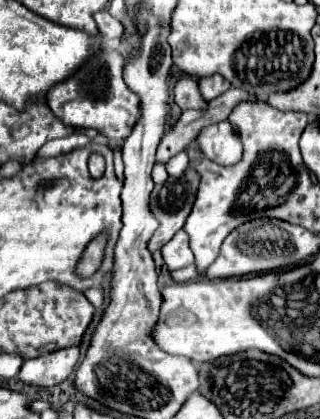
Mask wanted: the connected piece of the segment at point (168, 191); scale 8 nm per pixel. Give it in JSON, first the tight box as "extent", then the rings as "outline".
{"extent":[148,167,200,249],"outline":[[[188,167],[182,177],[168,177],[166,183],[156,185],[150,197],[150,209],[154,211],[160,227],[152,235],[148,249],[160,249],[176,231],[180,231],[186,223],[186,217],[192,211],[192,203],[196,199],[200,175],[196,175],[194,167]]]}

